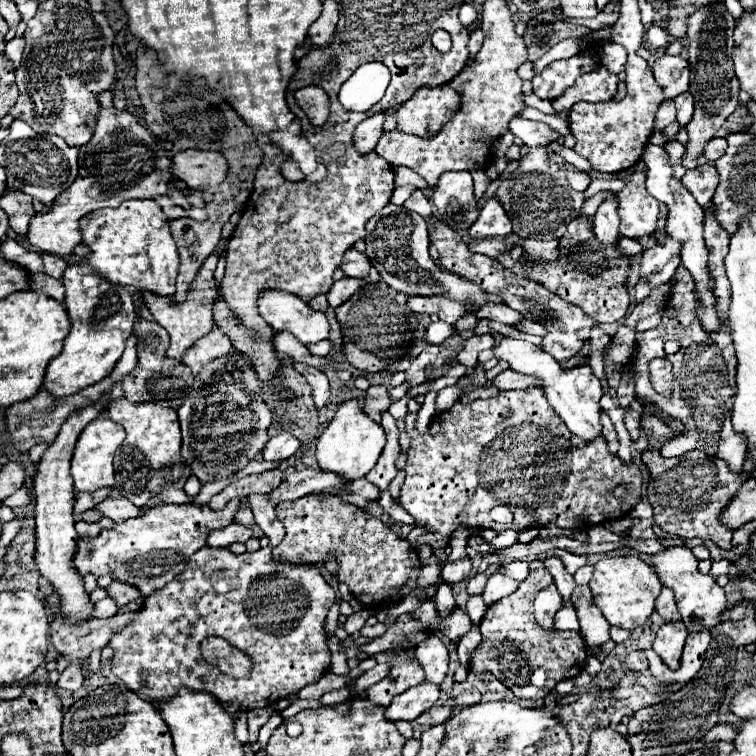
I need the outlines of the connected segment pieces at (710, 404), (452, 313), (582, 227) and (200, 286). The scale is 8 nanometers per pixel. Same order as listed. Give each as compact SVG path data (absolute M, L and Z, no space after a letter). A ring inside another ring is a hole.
M678 270L670 300L662 310L662 324L642 334L636 334L636 350L630 364L636 382L636 396L652 400L652 404L656 404L662 414L684 424L684 432L662 446L664 456L680 456L692 448L698 448L706 456L724 458L734 472L740 472L740 468L744 466L744 456L748 452L748 442L744 440L744 434L732 428L730 422L736 396L736 354L732 348L732 338L728 334L728 322L724 332L708 338L708 334L702 332L702 328L698 326L694 304L694 282L686 270ZM668 340L680 342L680 350L676 354L664 352L664 344ZM708 344L718 348L708 348ZM654 358L668 358L674 366L674 390L668 400L662 400L662 396L654 392L648 380L648 364Z
M442 296L408 298L408 308L412 312L420 312L420 314L436 314L436 316L440 316L440 320L444 320L448 324L454 324L462 314L462 310L460 310L460 306L456 306L456 302L446 300Z
M586 216L576 218L568 224L566 234L560 238L560 260L554 264L538 264L532 268L526 260L528 276L536 282L540 282L550 292L558 294L560 298L568 300L570 304L580 306L592 320L596 322L618 322L624 318L630 296L626 292L626 270L628 270L630 258L624 256L618 246L600 246L596 236L592 234Z
M212 254L206 258L206 262L202 264L198 276L194 278L190 290L188 290L188 298L186 302L182 304L172 304L170 298L162 298L162 296L154 296L150 292L142 292L144 294L144 302L150 310L150 314L154 316L154 320L164 326L170 334L170 348L168 348L168 358L174 358L174 360L182 360L184 358L184 352L188 352L188 348L200 340L200 336L208 334L210 328L214 326L214 320L212 320L212 306L214 306L214 300L216 300L216 282L214 282L214 268L218 264L218 256Z

